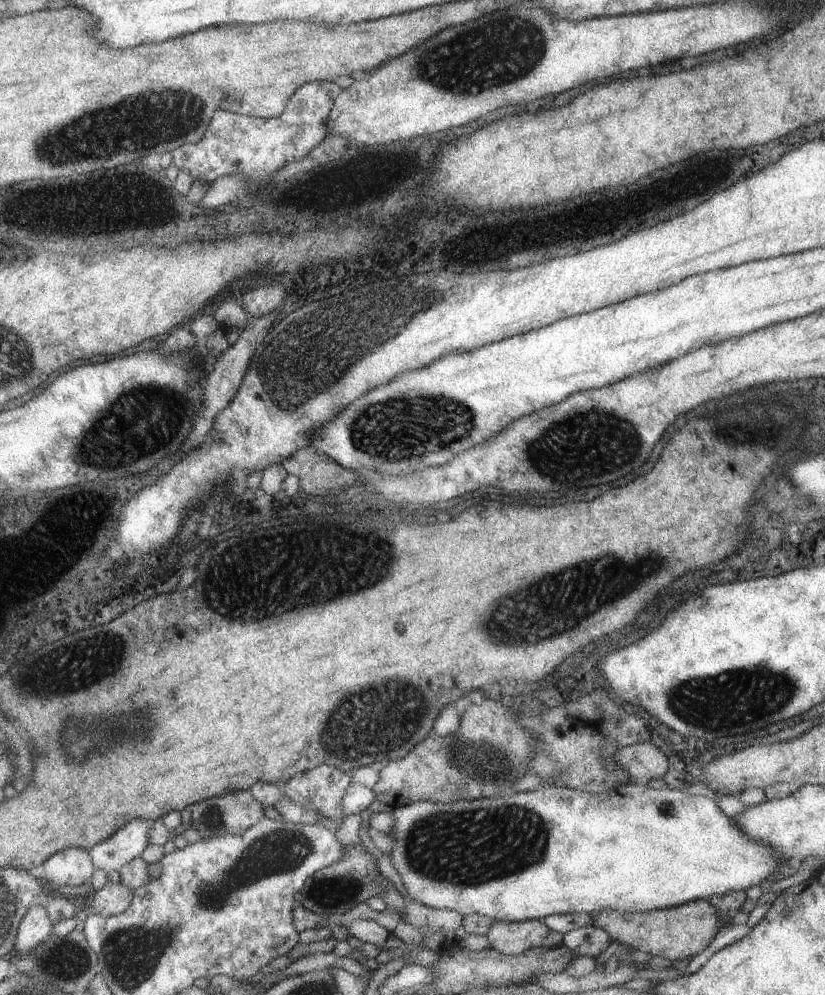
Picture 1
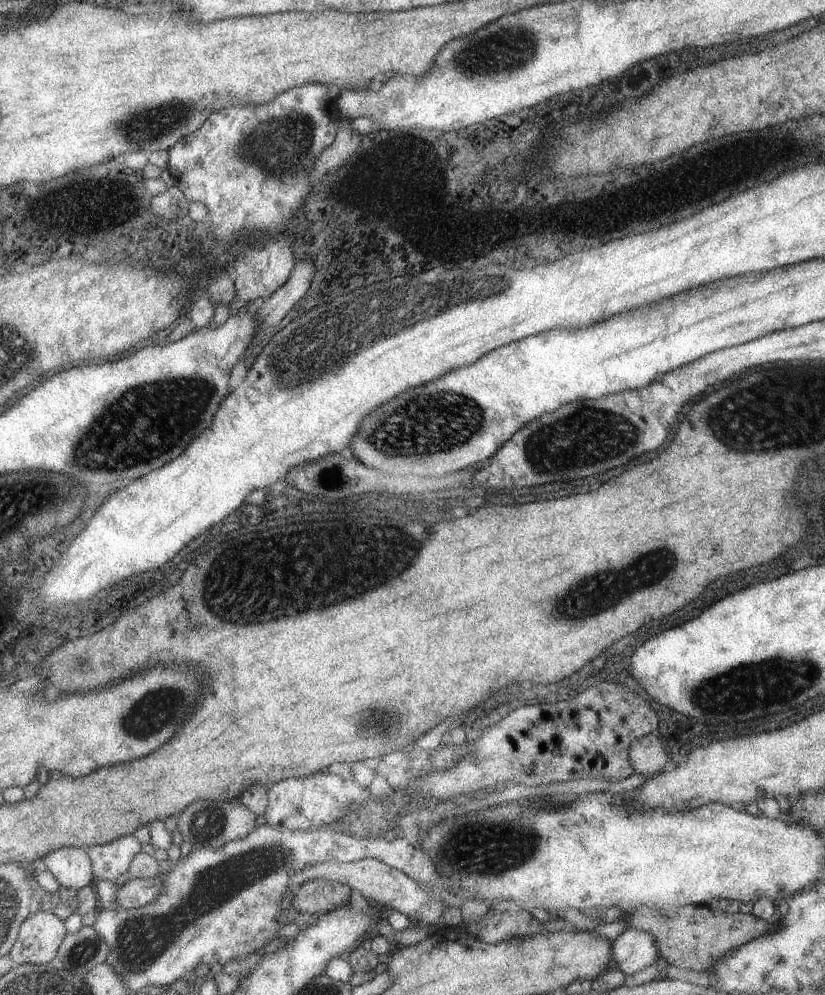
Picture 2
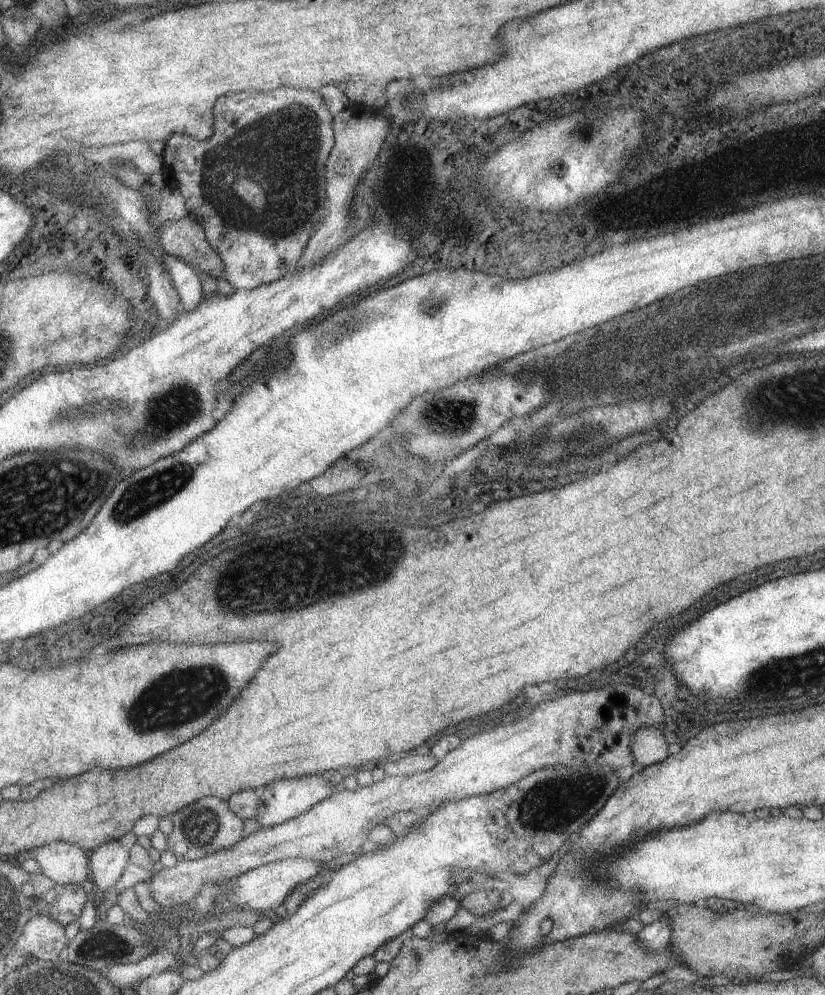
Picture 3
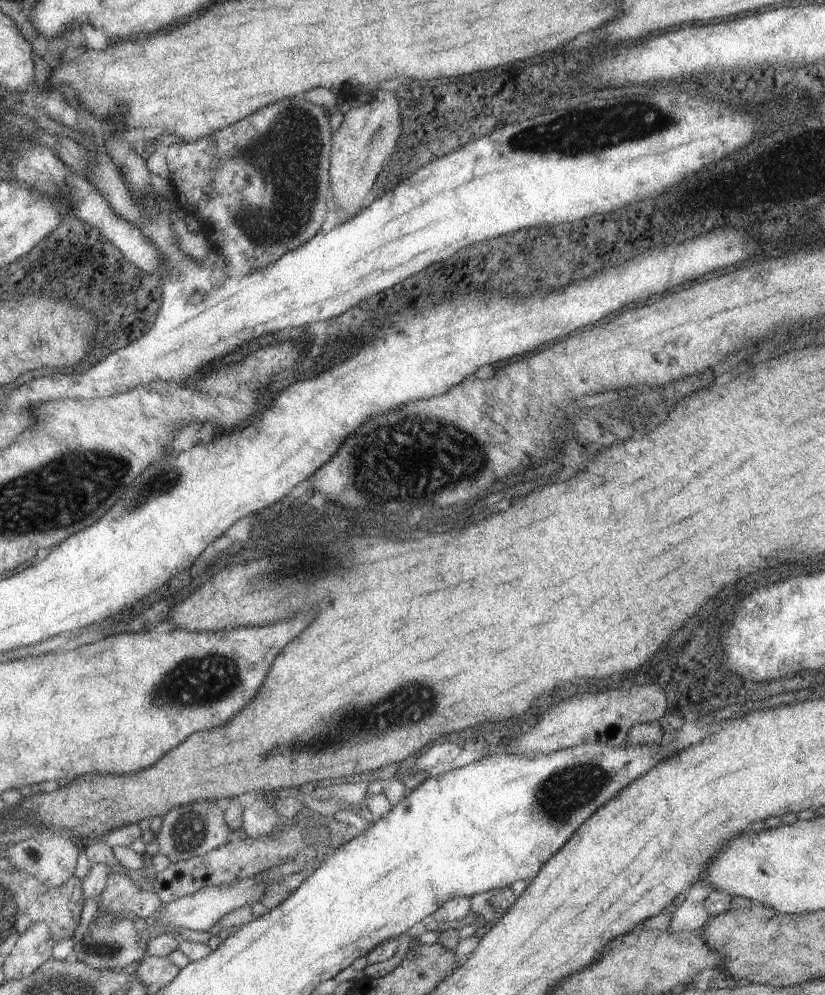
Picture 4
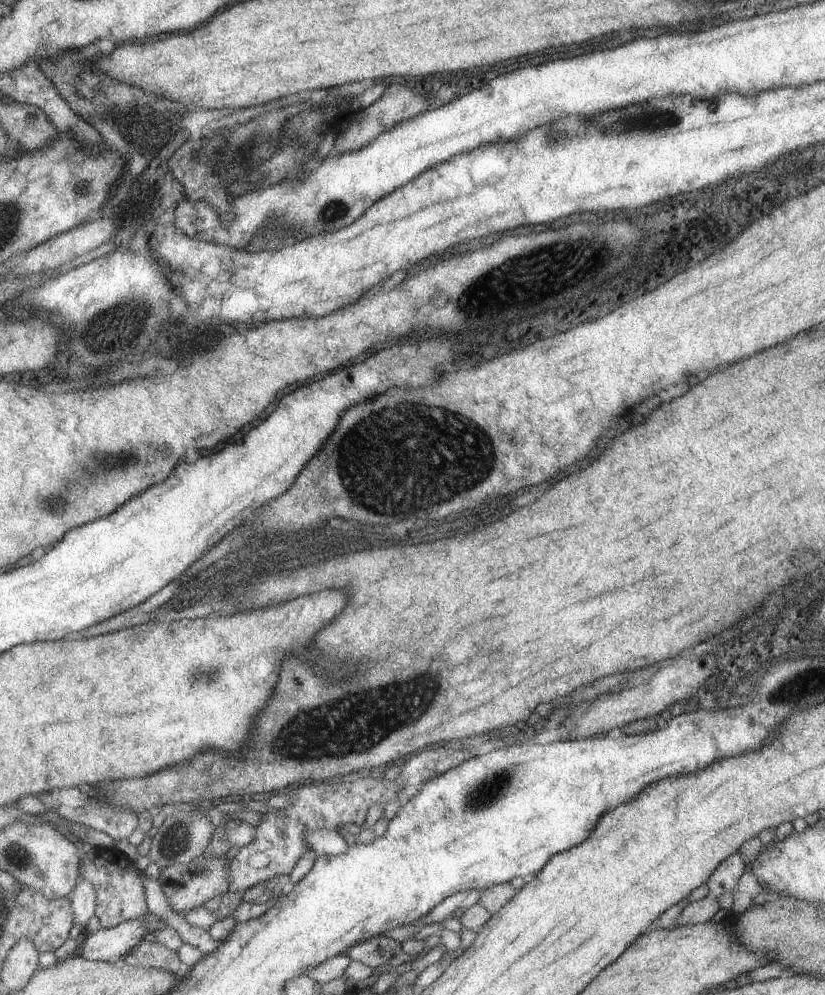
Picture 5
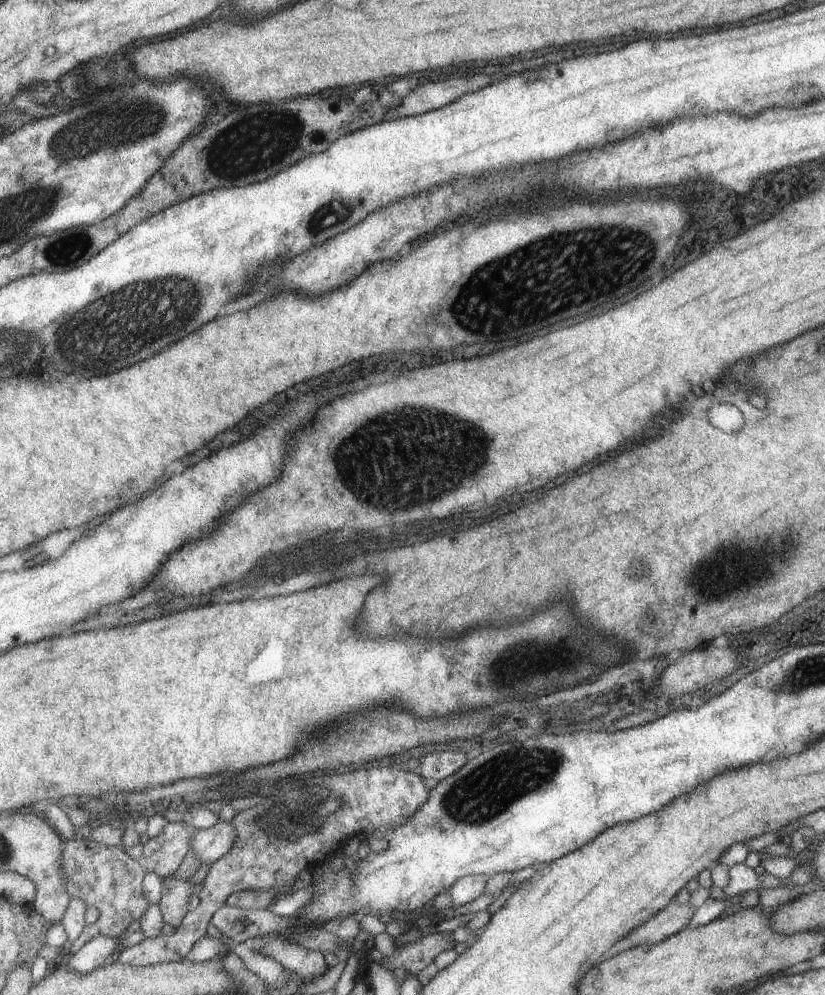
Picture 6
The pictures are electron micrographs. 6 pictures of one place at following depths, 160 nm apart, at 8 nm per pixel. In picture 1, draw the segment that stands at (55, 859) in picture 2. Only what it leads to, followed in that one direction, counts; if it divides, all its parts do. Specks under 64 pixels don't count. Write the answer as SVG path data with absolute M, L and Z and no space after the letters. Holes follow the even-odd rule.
M65 848L51 858L44 860L39 866L41 874L38 876L45 885L55 887L76 887L82 885L92 875L94 866L88 851L82 848Z

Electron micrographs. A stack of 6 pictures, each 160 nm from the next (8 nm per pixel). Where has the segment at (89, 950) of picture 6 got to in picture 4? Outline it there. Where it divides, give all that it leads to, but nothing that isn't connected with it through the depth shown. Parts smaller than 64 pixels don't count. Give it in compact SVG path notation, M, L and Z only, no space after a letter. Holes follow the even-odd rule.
M254 875L253 877L237 879L236 881L230 882L228 885L221 885L220 887L208 886L199 889L193 894L182 896L173 902L164 903L159 911L155 911L150 917L137 922L138 941L147 942L147 940L149 940L150 933L148 928L151 928L151 926L163 925L167 930L169 929L171 931L174 931L175 927L207 931L228 912L233 912L233 910L237 910L240 906L247 906L247 904L251 905L253 902L257 901L260 902L267 887L267 883L263 882L263 878L261 878L260 875Z

